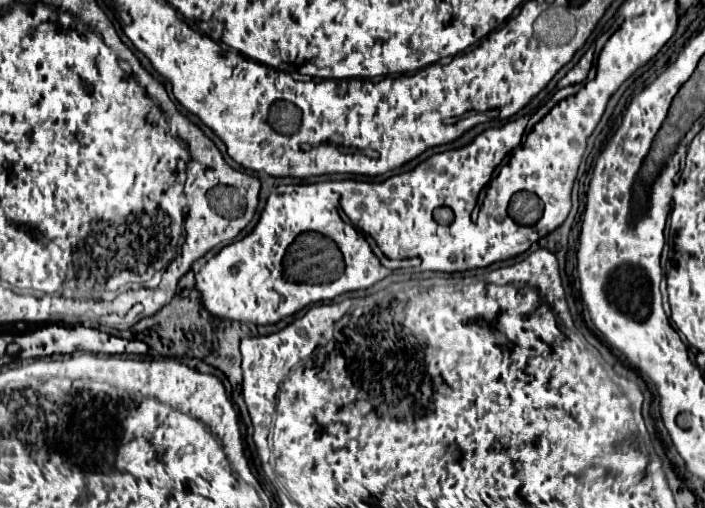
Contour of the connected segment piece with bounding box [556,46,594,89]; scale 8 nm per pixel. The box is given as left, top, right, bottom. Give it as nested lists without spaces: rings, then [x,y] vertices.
[[[591,46],[580,61],[576,64],[574,69],[570,69],[568,73],[566,73],[566,77],[563,77],[557,84],[557,89],[566,87],[568,85],[574,85],[575,83],[580,83],[586,79],[586,75],[588,75],[588,71],[590,71],[590,63],[593,63],[594,60],[594,47]]]

